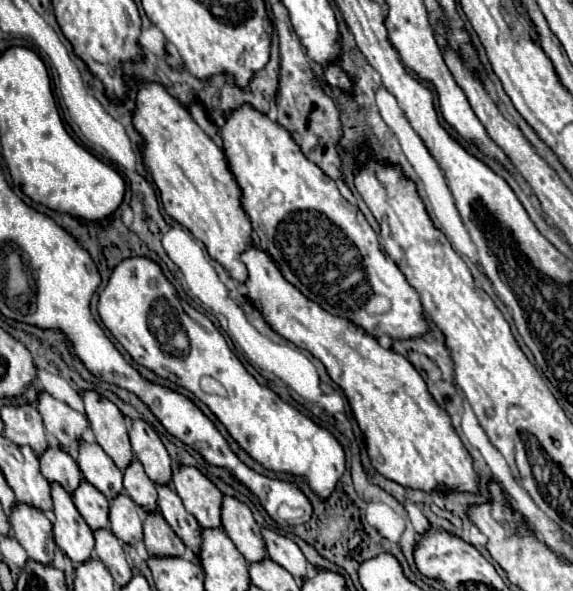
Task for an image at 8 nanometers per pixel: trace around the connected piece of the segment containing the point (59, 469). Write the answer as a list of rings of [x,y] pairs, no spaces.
[[[48,445],[46,451],[38,455],[38,461],[40,461],[42,475],[48,481],[58,481],[60,485],[64,485],[68,493],[72,493],[82,479],[82,473],[76,461],[60,445],[54,445],[54,447]]]

